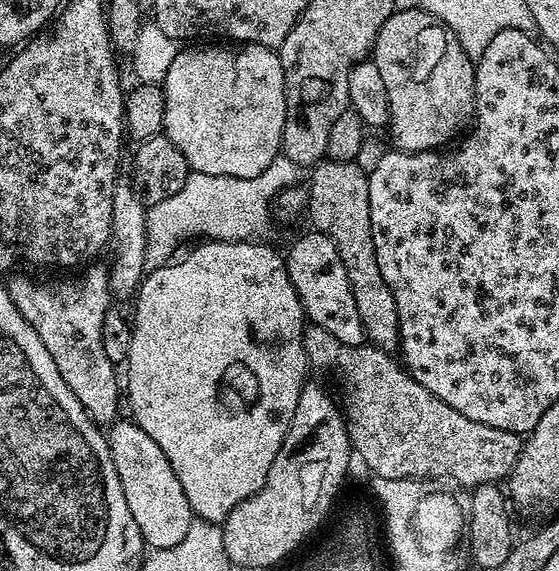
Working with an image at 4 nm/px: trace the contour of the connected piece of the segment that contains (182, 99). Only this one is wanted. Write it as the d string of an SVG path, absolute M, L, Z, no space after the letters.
M240 43L238 46L223 46L227 48L195 48L199 46L187 46L184 50L176 51L173 58L173 66L165 74L163 83L163 97L165 98L165 122L162 135L167 136L181 154L185 154L185 162L191 172L201 174L217 174L229 178L257 178L269 162L273 162L275 156L280 155L283 146L283 131L285 130L285 114L287 113L287 95L285 94L285 74L281 70L278 51L274 48L266 48L260 44Z

